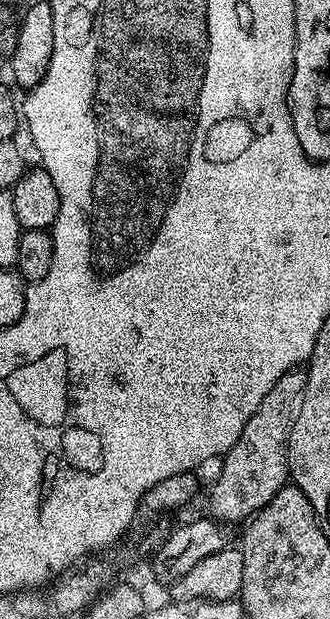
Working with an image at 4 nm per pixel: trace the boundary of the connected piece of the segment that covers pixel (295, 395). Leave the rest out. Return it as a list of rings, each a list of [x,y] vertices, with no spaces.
[[[298,367],[287,371],[271,391],[267,391],[263,403],[255,410],[255,415],[247,419],[247,427],[243,427],[243,435],[226,451],[220,462],[221,474],[209,493],[209,505],[212,516],[222,523],[241,521],[245,523],[280,491],[290,480],[289,472],[289,440],[295,419],[299,415],[299,407],[303,407],[303,395],[307,391],[308,372]]]

